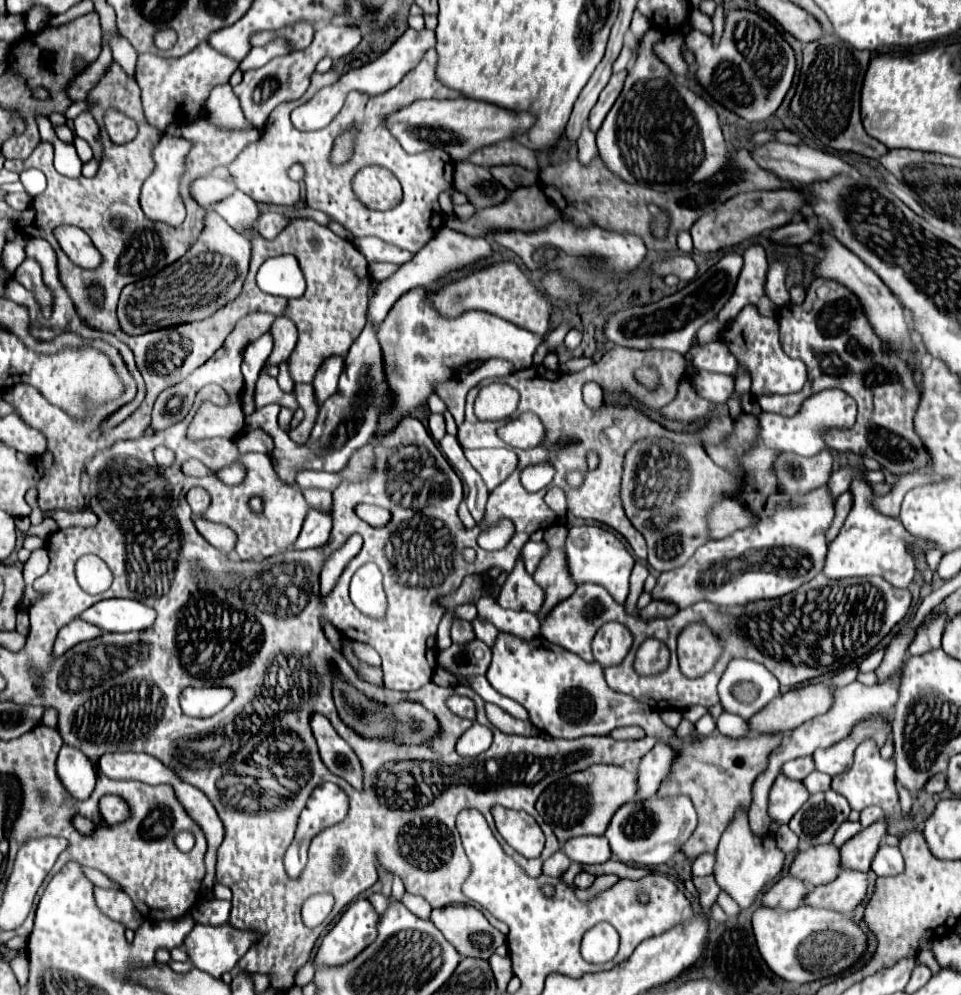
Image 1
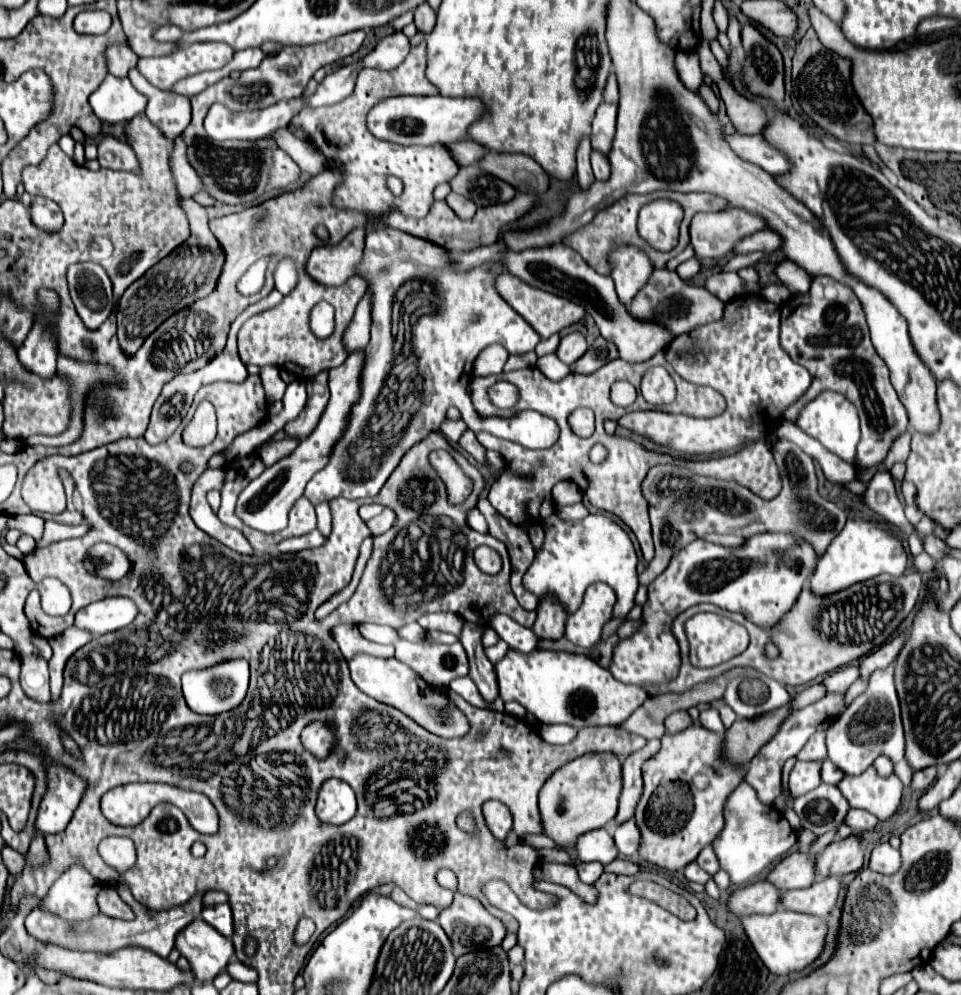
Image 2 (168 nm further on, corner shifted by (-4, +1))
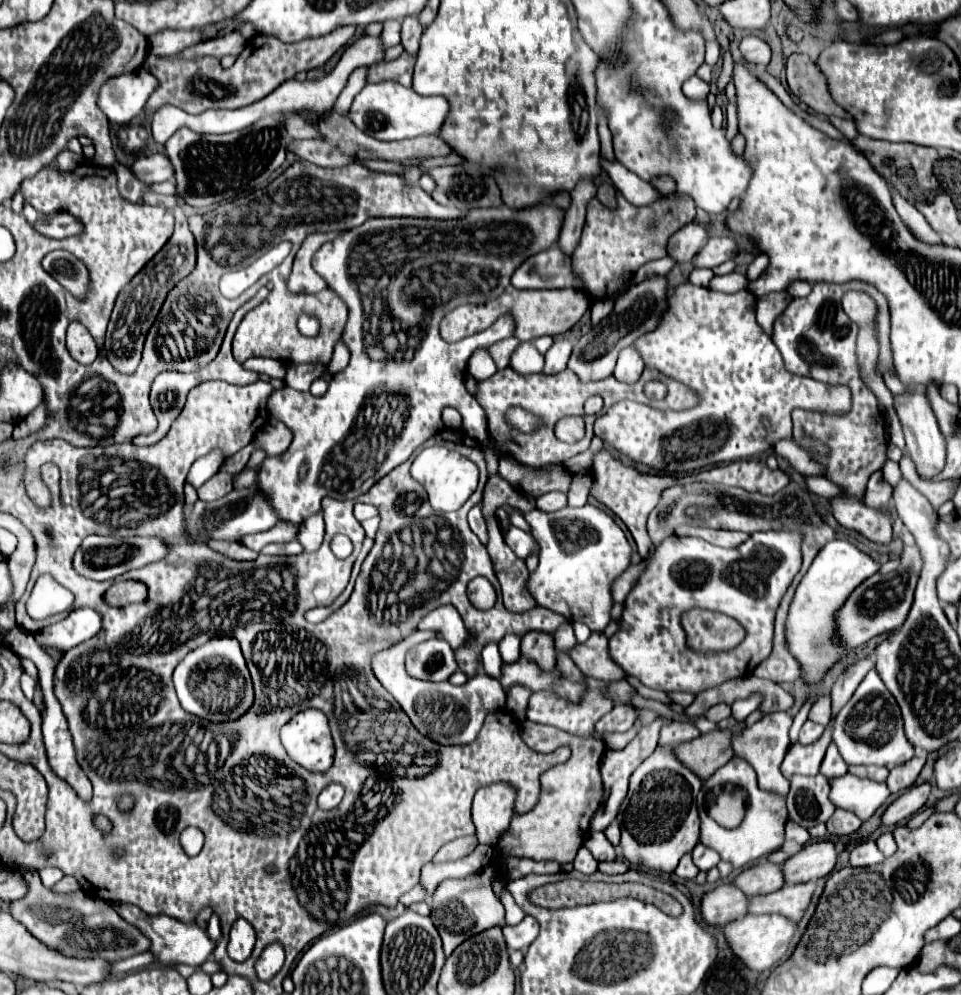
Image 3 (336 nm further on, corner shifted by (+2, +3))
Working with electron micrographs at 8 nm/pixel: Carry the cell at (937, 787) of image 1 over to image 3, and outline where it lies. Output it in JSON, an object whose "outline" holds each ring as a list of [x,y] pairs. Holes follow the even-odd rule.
{"outline":[[[913,756],[909,762],[893,768],[889,772],[889,778],[887,778],[887,786],[891,792],[901,792],[901,790],[907,790],[915,784],[921,768],[925,764],[925,756]]]}

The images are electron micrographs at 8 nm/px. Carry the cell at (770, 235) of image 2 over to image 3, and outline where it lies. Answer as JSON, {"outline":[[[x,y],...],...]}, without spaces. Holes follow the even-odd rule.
{"outline":[[[709,238],[709,242],[693,258],[695,268],[713,268],[731,260],[737,252],[737,244],[731,238]]]}

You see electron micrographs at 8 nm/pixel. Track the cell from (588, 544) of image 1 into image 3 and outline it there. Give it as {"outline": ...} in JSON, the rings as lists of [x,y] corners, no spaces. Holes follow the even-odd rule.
{"outline":[[[597,506],[561,508],[557,512],[525,512],[531,534],[541,546],[539,568],[529,576],[529,590],[537,604],[559,612],[569,622],[583,622],[593,632],[603,632],[613,606],[611,582],[629,566],[631,546],[615,520]]]}

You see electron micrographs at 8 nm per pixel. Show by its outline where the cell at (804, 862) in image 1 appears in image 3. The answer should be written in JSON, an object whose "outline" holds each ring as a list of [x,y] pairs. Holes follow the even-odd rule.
{"outline":[[[763,860],[751,868],[745,868],[741,874],[737,874],[731,880],[731,884],[737,886],[743,894],[749,894],[749,898],[757,896],[757,894],[775,892],[783,886],[781,866]]]}

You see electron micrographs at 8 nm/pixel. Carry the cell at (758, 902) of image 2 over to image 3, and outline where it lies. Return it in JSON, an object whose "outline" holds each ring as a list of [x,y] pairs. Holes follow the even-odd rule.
{"outline":[[[721,884],[701,898],[701,920],[707,926],[725,926],[747,914],[747,896],[731,884]]]}

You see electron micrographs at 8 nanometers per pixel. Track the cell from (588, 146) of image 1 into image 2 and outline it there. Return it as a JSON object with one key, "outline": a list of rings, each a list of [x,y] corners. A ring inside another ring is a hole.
{"outline":[[[597,150],[591,152],[591,166],[593,166],[593,174],[597,180],[609,178],[609,162],[601,152],[597,152]]]}

